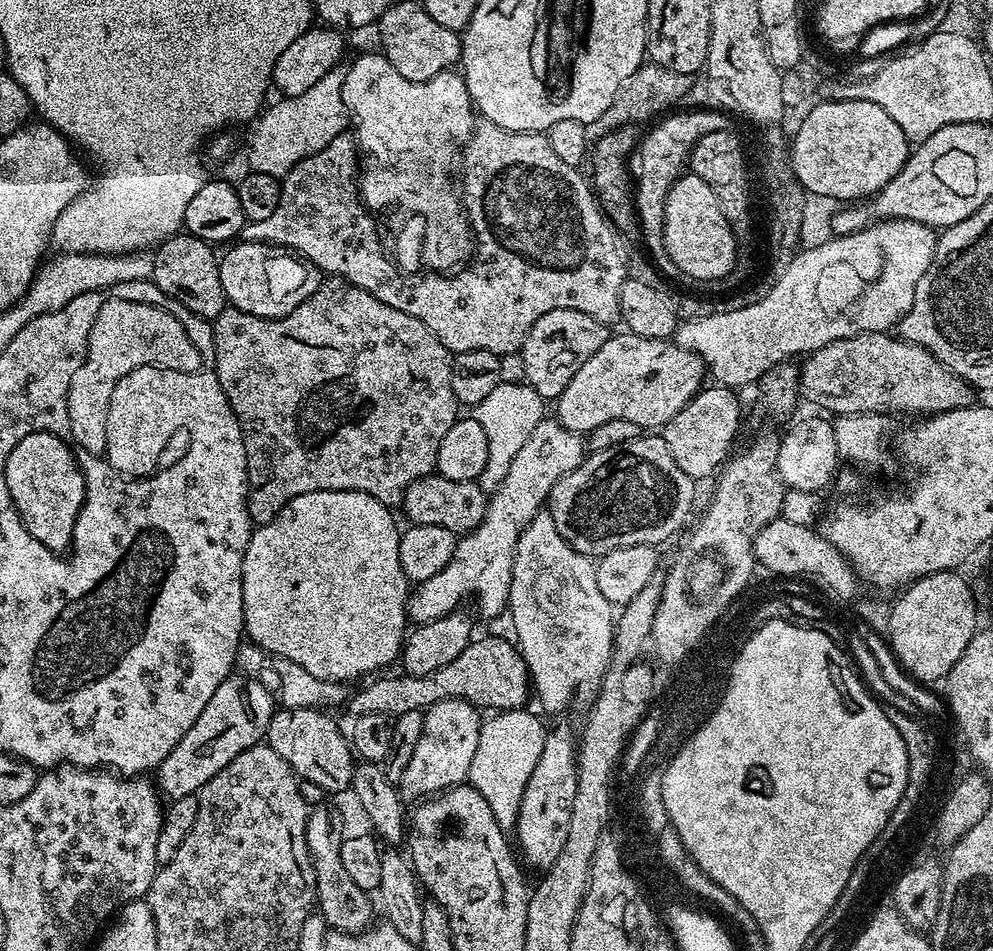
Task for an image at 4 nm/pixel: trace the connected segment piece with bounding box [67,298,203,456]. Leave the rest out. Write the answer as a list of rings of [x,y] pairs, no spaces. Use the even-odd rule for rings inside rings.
[[[105,299],[99,308],[98,316],[91,326],[88,350],[82,366],[70,378],[67,390],[67,422],[70,424],[69,439],[88,454],[105,453],[107,408],[118,380],[128,372],[144,366],[159,366],[178,373],[194,373],[203,367],[201,355],[190,338],[186,337],[182,324],[161,305],[126,302],[124,299]]]

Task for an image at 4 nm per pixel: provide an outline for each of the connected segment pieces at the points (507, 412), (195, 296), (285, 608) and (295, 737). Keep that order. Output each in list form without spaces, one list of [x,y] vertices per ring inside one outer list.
[[[527,382],[500,383],[488,397],[482,398],[482,402],[475,405],[474,418],[478,426],[482,426],[488,439],[486,466],[482,466],[482,474],[478,481],[482,491],[491,494],[498,490],[498,486],[502,486],[502,478],[506,478],[506,470],[510,470],[514,454],[518,454],[518,450],[526,446],[526,438],[534,434],[534,426],[538,426],[538,422],[545,419],[544,407],[546,407],[544,397],[539,396]]]
[[[177,234],[162,241],[152,252],[150,279],[158,286],[158,290],[162,290],[162,294],[170,294],[172,300],[182,302],[186,310],[206,321],[215,320],[226,306],[217,249],[197,236]]]
[[[311,492],[294,498],[268,524],[261,524],[255,529],[248,543],[244,569],[242,570],[242,594],[244,595],[244,631],[247,639],[257,648],[268,653],[269,657],[288,659],[302,666],[314,677],[322,681],[351,682],[367,672],[379,673],[379,668],[397,663],[406,639],[408,618],[408,598],[410,581],[402,574],[402,562],[398,562],[398,546],[401,529],[396,528],[392,517],[393,509],[389,505],[370,498],[365,492]]]
[[[281,707],[270,718],[270,724],[266,735],[266,743],[269,744],[282,759],[289,764],[293,772],[300,780],[309,780],[320,786],[324,793],[347,793],[352,787],[352,770],[354,767],[354,753],[347,735],[340,733],[340,728],[331,720],[327,711],[318,708],[288,709]]]

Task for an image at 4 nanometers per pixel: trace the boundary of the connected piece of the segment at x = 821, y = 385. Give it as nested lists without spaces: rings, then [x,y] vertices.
[[[863,332],[830,342],[807,353],[799,369],[803,399],[825,408],[825,413],[836,412],[837,417],[888,412],[935,414],[977,403],[973,386],[938,362],[930,350],[888,332]]]

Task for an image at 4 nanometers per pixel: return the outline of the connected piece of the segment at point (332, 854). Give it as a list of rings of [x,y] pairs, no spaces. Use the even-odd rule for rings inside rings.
[[[313,807],[306,822],[306,846],[312,855],[312,865],[316,875],[316,904],[318,912],[324,915],[329,929],[338,932],[359,934],[373,923],[372,904],[369,893],[363,892],[350,878],[350,873],[342,867],[340,847],[344,836],[336,825],[336,820],[327,812],[327,807]]]

